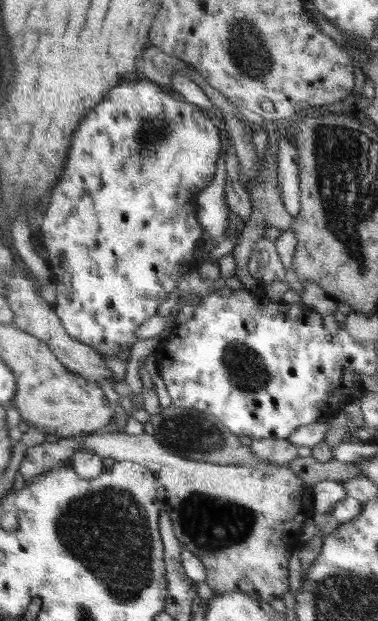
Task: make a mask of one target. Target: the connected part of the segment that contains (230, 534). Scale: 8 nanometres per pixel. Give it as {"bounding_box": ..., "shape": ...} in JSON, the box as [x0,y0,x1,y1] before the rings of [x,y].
{"bounding_box":[19,430,316,602],"shape":[[[111,430],[108,433],[103,433],[103,435],[93,433],[88,435],[73,436],[70,438],[60,439],[58,443],[45,442],[40,445],[30,447],[23,456],[22,462],[19,466],[19,472],[22,473],[24,484],[26,485],[32,483],[32,481],[35,481],[35,479],[39,477],[38,475],[44,475],[50,470],[73,468],[73,460],[76,458],[77,453],[83,450],[92,452],[93,455],[101,456],[102,458],[112,458],[113,460],[116,460],[116,462],[130,461],[138,463],[154,473],[156,476],[157,499],[159,503],[162,503],[162,510],[164,510],[170,516],[174,535],[176,538],[178,538],[178,541],[183,549],[190,551],[192,555],[198,557],[198,559],[202,561],[202,564],[205,566],[205,581],[208,584],[208,587],[210,587],[210,589],[212,589],[214,592],[223,594],[232,593],[232,591],[242,591],[250,594],[252,597],[258,598],[259,600],[269,602],[276,597],[282,599],[282,597],[284,597],[284,595],[286,595],[286,593],[289,591],[288,575],[290,571],[288,558],[293,553],[300,551],[302,545],[305,545],[305,542],[302,540],[303,525],[314,515],[314,513],[316,513],[316,511],[313,504],[312,486],[302,482],[302,479],[299,479],[295,474],[295,471],[290,470],[288,466],[278,466],[275,464],[263,463],[258,465],[216,464],[204,461],[188,460],[185,455],[176,455],[173,452],[163,449],[153,435],[148,435],[145,432],[138,436],[127,435],[123,431],[113,432]]]}

